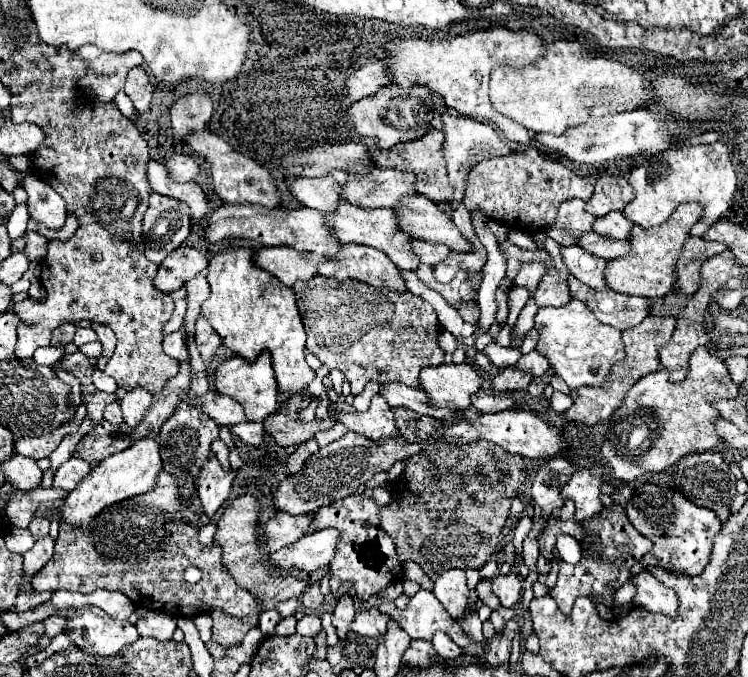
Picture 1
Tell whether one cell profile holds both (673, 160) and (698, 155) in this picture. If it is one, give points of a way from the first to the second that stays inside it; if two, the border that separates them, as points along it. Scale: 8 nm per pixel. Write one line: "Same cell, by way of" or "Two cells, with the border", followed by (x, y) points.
Same cell, by way of (685, 162)

